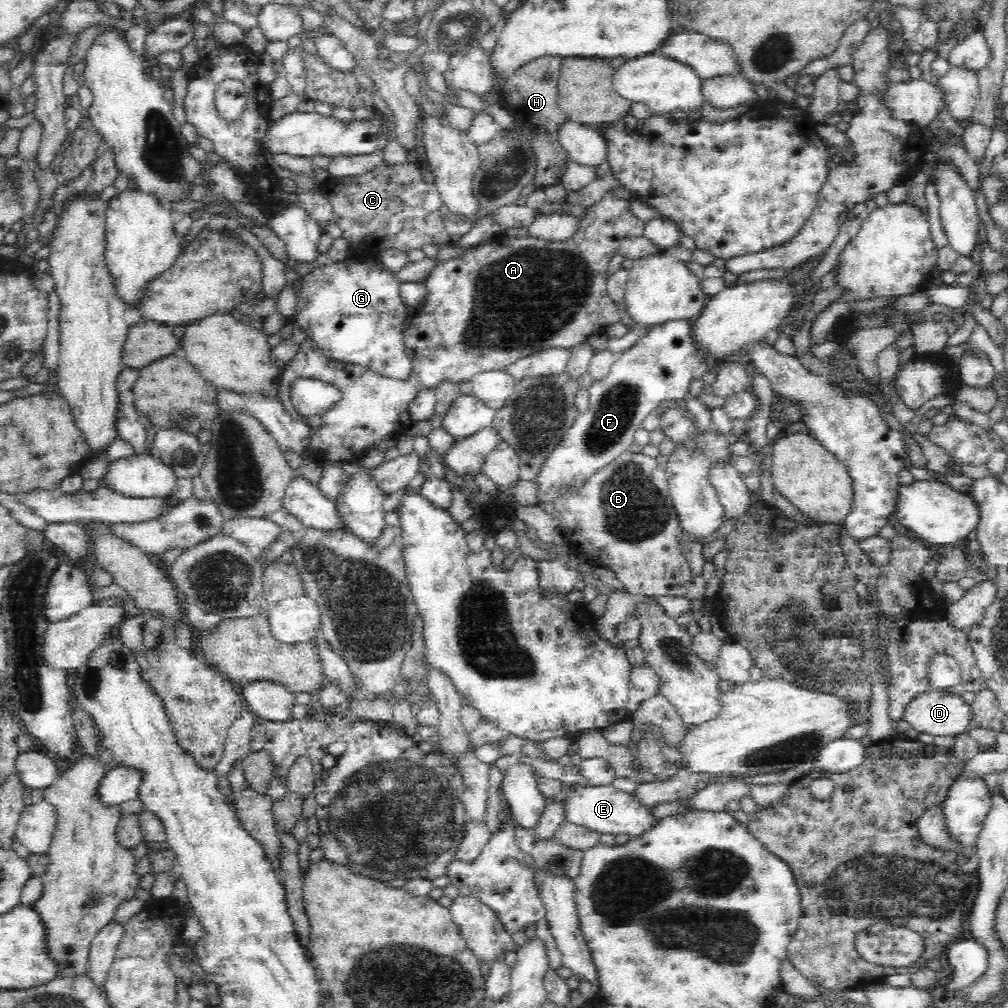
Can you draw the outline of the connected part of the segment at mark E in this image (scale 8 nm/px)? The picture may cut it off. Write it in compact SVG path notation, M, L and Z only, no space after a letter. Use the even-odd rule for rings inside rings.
M613 784L576 787L574 792L564 794L563 798L566 801L566 807L568 807L567 820L599 835L626 836L628 841L634 841L645 835L646 832L650 832L660 822L660 819L652 814L651 807L642 803L635 796L616 789Z

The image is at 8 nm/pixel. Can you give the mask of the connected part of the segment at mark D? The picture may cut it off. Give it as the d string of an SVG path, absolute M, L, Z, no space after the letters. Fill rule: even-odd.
M931 688L922 694L918 694L910 702L910 706L904 712L904 720L920 733L953 737L964 734L964 732L968 733L977 723L973 708L962 699L961 694L947 690L944 692L936 691Z

